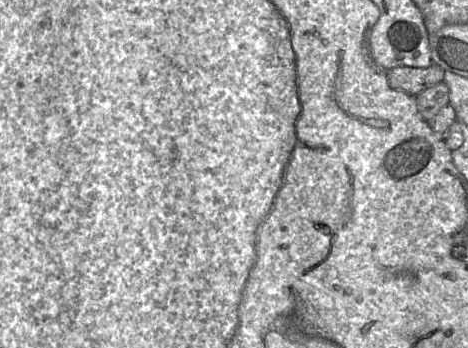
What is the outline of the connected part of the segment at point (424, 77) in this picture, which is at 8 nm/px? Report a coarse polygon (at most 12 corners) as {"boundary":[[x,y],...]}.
{"boundary":[[435,64],[387,71],[389,86],[413,97],[444,79]]}

